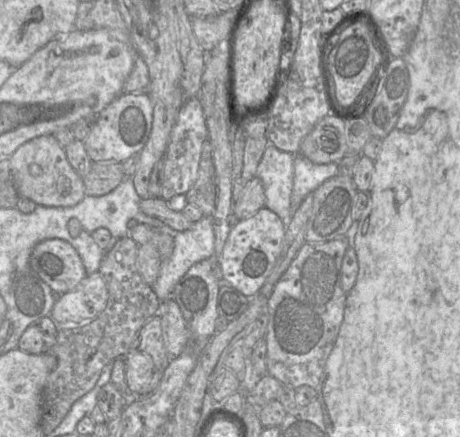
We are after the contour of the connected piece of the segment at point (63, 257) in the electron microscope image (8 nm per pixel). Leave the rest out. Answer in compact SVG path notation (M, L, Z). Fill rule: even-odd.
M58 238L39 242L30 255L30 266L55 294L70 292L87 276L75 248Z

